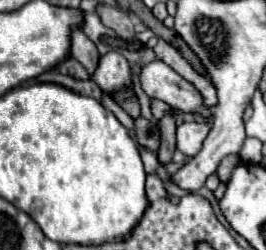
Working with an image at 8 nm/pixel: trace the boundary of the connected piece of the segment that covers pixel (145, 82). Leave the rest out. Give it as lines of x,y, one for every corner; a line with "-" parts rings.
161,60
141,68
139,84
149,98
163,100
183,114
199,114
203,118
213,114
213,110
205,106
197,88

